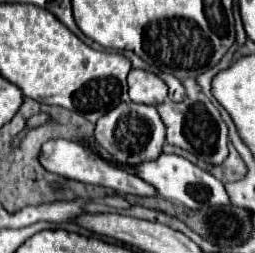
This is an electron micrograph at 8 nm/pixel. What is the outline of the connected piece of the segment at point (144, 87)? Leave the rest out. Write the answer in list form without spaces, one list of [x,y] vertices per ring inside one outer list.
[[[131,69],[127,85],[129,85],[129,97],[135,103],[159,105],[167,97],[167,85],[155,73],[143,69]]]

